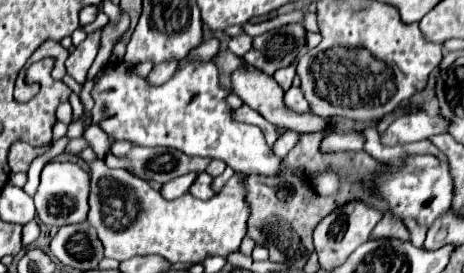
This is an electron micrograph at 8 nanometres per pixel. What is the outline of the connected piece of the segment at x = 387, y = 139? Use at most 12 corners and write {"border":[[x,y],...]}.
{"border":[[416,110],[394,120],[384,146],[408,144],[446,132],[442,116]]}

